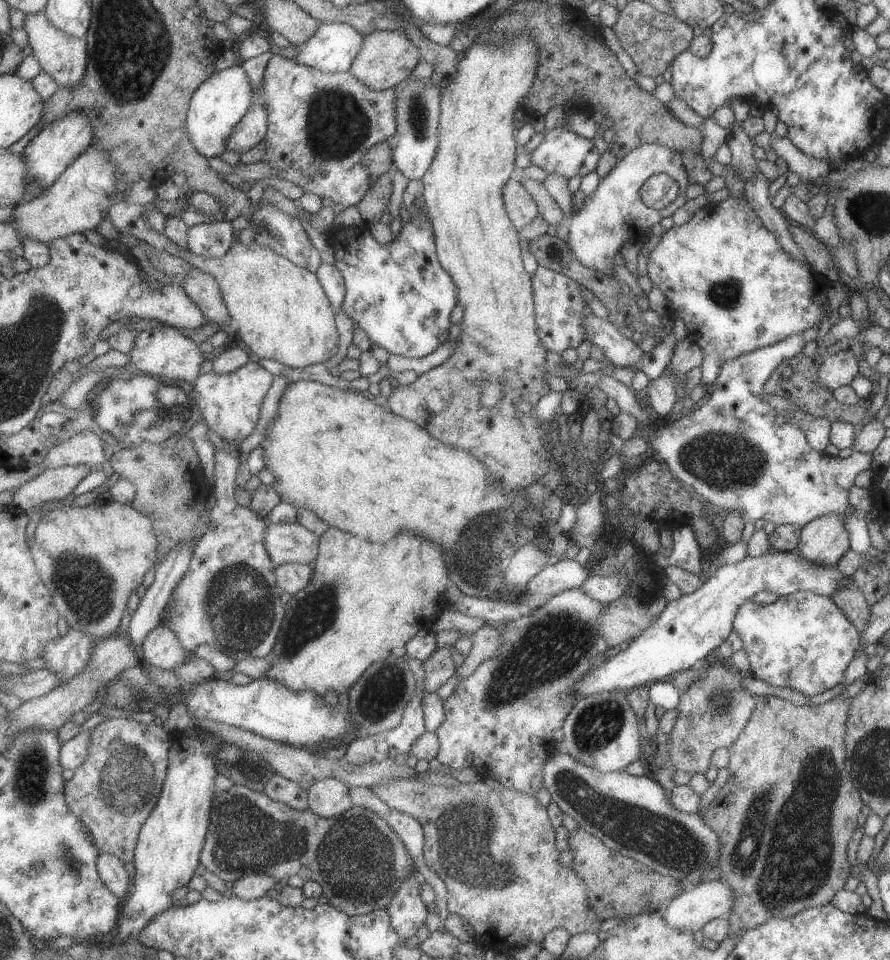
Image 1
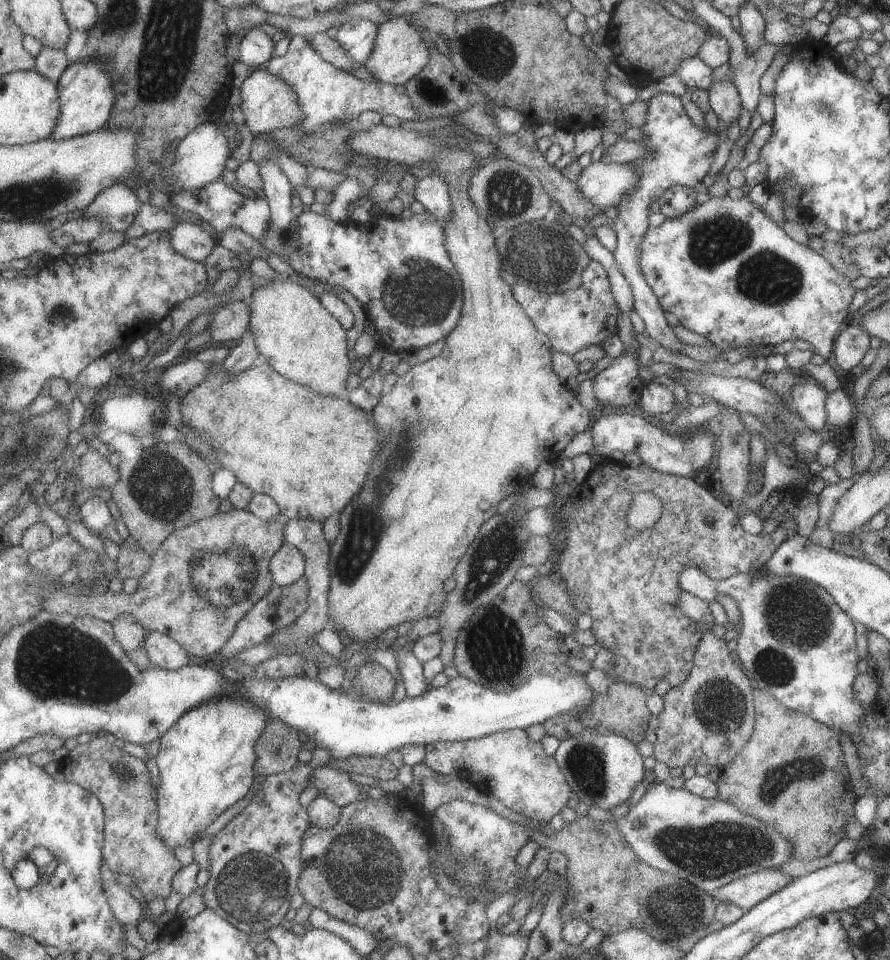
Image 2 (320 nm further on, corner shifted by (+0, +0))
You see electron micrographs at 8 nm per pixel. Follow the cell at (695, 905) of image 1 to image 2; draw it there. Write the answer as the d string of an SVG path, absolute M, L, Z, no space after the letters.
M772 867L735 878L731 882L727 882L725 886L709 893L709 896L715 903L729 902L729 904L739 906L745 912L749 911L755 904L762 902L767 896L781 890L791 880L792 878L787 874Z

